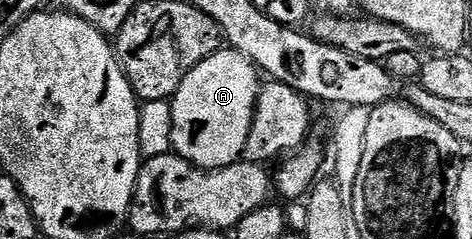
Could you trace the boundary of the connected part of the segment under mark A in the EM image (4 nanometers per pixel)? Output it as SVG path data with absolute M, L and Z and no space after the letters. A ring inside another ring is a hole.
M220 49L198 63L170 100L174 154L205 171L240 162L260 86L261 75L255 64L234 49Z

